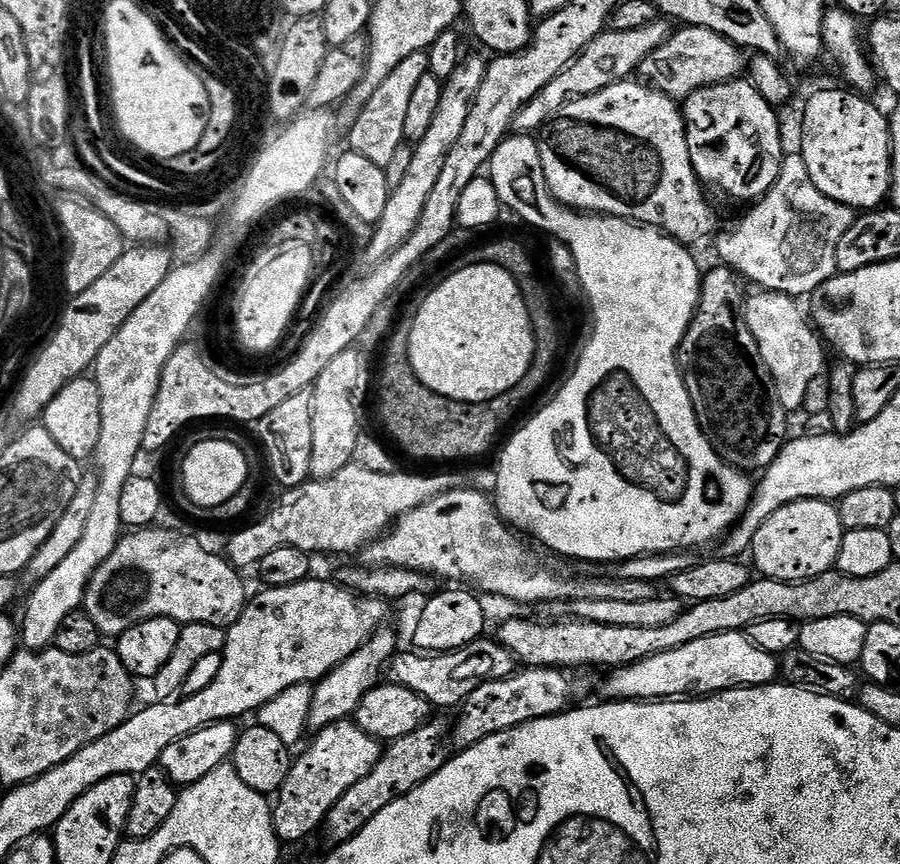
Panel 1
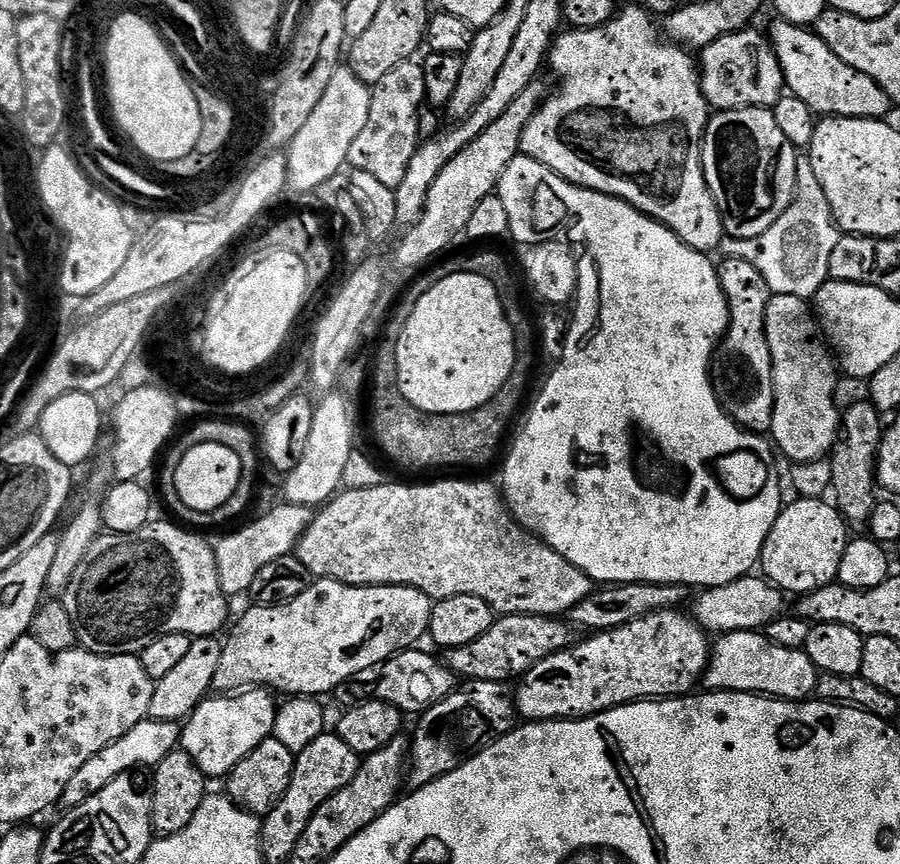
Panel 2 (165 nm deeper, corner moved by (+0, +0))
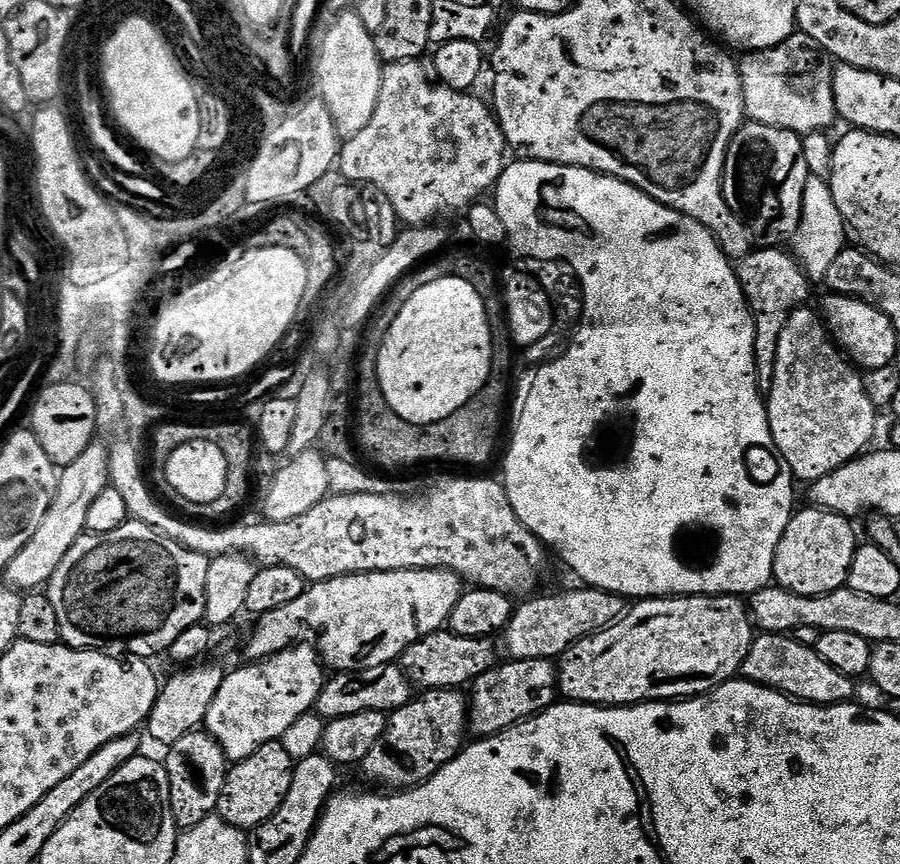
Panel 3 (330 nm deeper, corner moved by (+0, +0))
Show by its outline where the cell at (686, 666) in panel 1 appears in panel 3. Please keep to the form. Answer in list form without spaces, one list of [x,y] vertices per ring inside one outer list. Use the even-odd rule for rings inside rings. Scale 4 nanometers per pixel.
[[[760,634],[753,639],[752,649],[742,669],[745,680],[761,684],[763,688],[772,688],[783,692],[792,699],[810,704],[847,704],[856,692],[853,677],[842,674],[822,659],[815,648],[799,644],[788,634]]]

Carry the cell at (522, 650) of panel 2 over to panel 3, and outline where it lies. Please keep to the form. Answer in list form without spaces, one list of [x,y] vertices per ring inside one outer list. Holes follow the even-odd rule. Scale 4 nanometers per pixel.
[[[441,630],[429,636],[423,636],[418,642],[411,644],[400,655],[398,663],[408,673],[408,679],[417,689],[454,688],[460,690],[496,667],[498,663],[496,648],[498,652],[497,641],[492,638],[466,638],[454,634],[451,630]]]

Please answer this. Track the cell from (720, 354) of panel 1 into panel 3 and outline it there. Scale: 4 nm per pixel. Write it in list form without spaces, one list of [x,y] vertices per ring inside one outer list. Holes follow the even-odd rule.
[[[757,247],[739,261],[736,268],[736,277],[748,299],[748,309],[754,318],[754,350],[756,351],[756,379],[759,380],[761,389],[772,387],[774,378],[774,362],[778,354],[778,338],[782,338],[782,326],[786,326],[786,318],[794,309],[807,305],[808,286],[810,279],[802,269],[799,260],[791,251],[783,247],[774,248]]]

